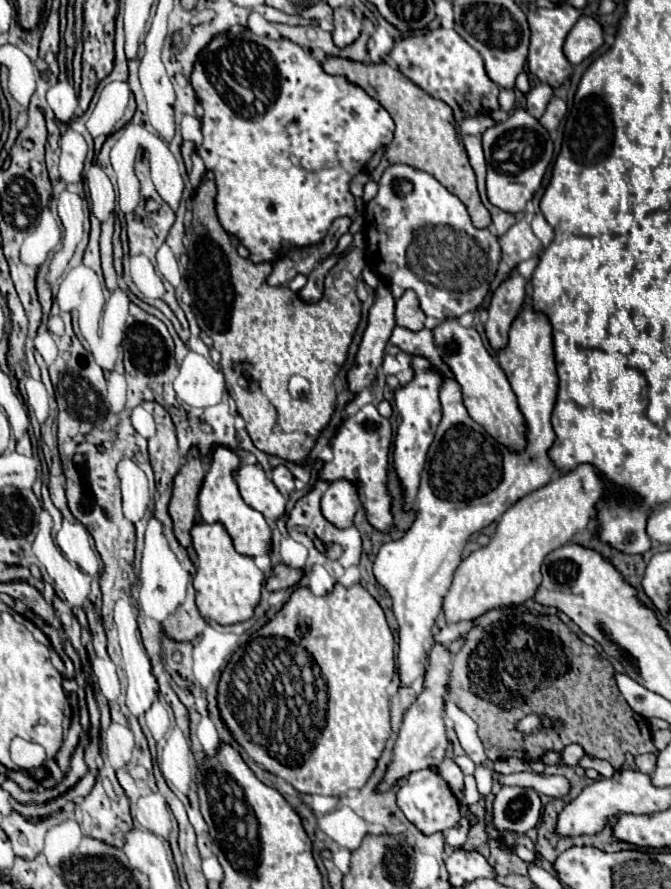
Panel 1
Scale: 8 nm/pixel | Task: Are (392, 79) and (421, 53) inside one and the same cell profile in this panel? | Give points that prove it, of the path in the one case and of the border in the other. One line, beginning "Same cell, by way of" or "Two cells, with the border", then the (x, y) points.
Two cells, with the border (389, 61), (406, 78), (409, 78), (416, 86), (424, 90), (426, 94), (446, 102), (452, 108), (454, 118), (458, 124)

